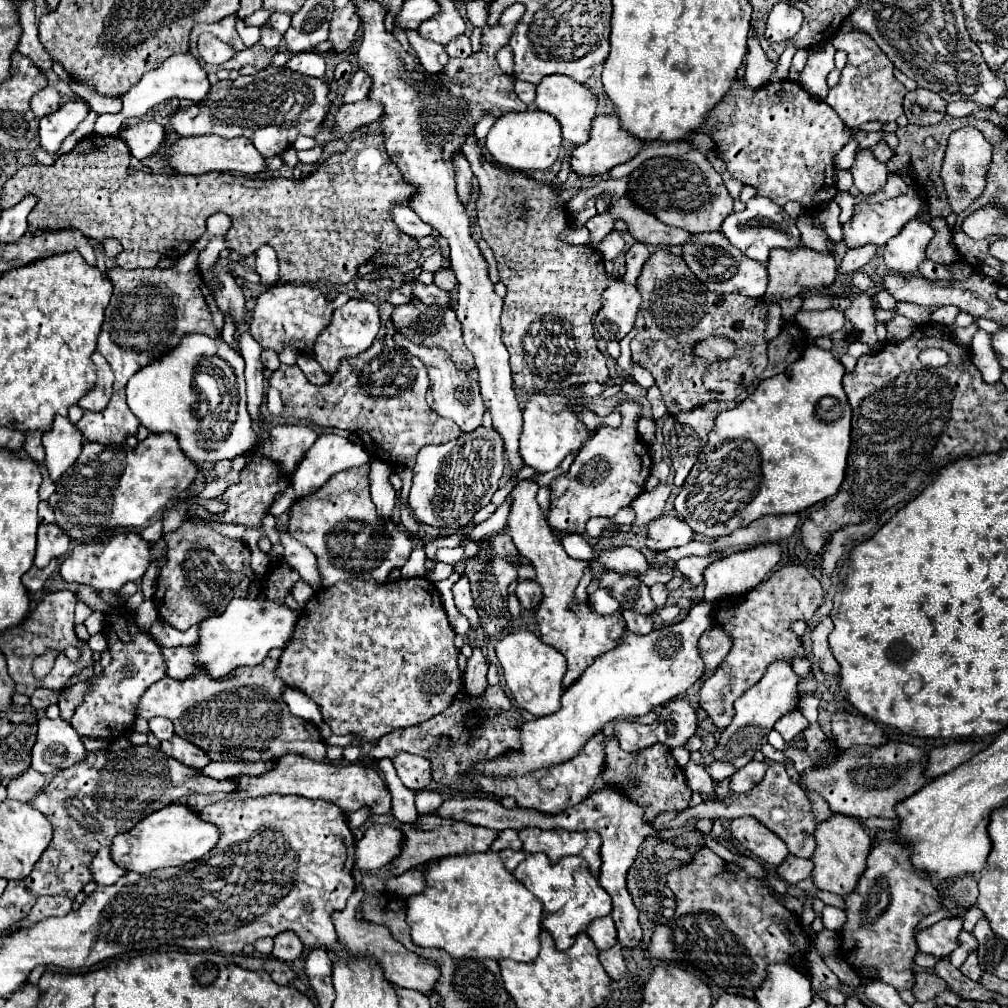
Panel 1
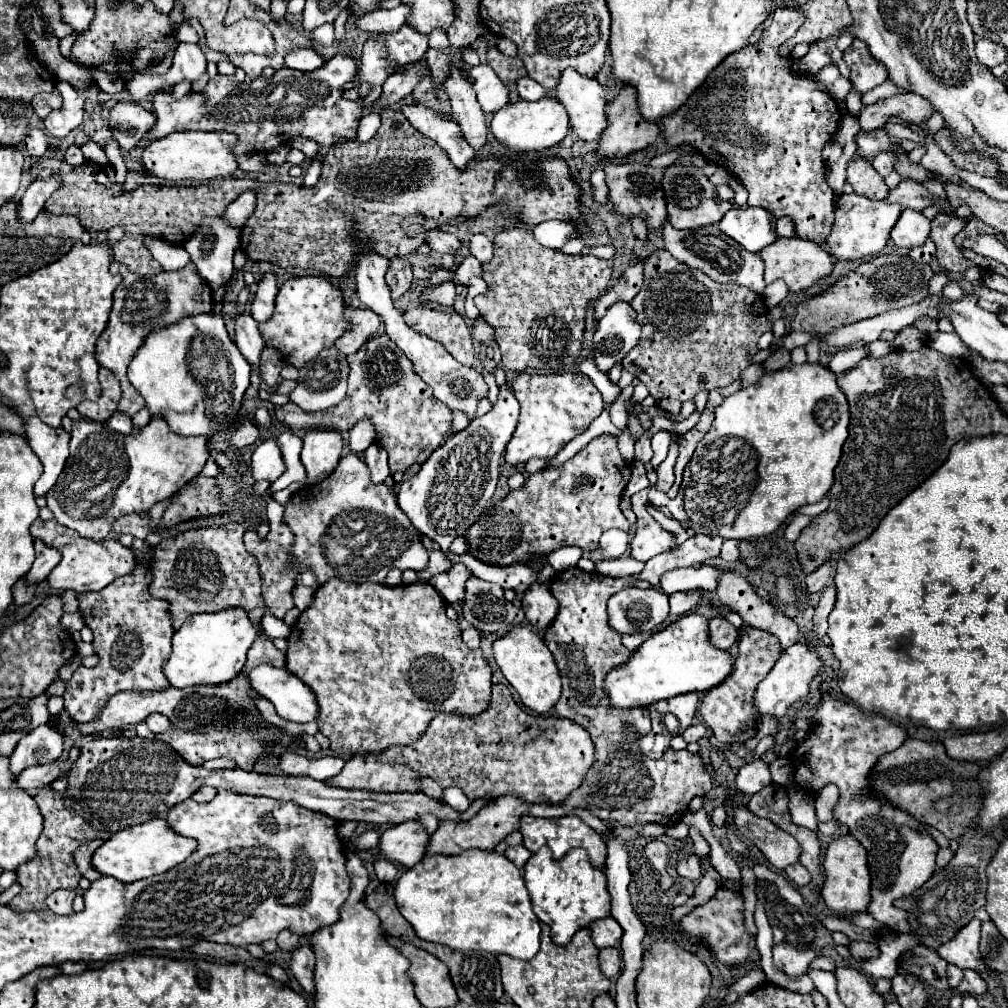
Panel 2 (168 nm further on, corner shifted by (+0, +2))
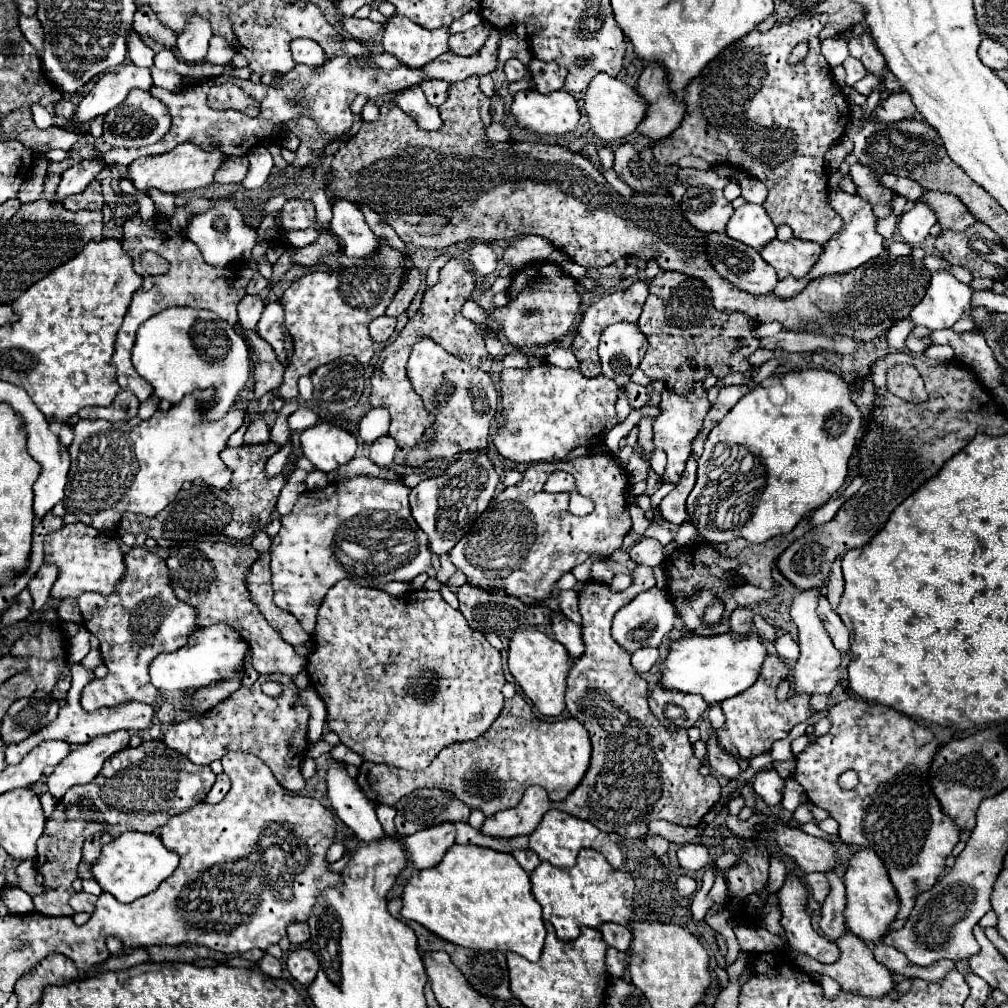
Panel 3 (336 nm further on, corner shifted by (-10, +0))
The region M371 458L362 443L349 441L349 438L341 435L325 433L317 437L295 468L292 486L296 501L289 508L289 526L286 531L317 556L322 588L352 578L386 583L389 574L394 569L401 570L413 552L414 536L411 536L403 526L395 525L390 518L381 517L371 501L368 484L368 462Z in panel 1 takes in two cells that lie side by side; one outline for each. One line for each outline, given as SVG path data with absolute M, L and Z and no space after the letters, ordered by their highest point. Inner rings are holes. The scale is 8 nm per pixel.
M333 433L318 436L315 443L305 453L303 460L295 468L292 486L296 498L307 497L307 495L315 493L320 487L323 487L323 484L328 483L331 476L336 475L339 471L366 465L371 458L360 442L352 442L347 437L334 435Z
M368 464L339 471L315 493L296 498L289 508L289 535L317 556L322 588L341 580L359 578L386 583L394 569L401 570L413 552L411 533L390 518L379 515L371 501Z

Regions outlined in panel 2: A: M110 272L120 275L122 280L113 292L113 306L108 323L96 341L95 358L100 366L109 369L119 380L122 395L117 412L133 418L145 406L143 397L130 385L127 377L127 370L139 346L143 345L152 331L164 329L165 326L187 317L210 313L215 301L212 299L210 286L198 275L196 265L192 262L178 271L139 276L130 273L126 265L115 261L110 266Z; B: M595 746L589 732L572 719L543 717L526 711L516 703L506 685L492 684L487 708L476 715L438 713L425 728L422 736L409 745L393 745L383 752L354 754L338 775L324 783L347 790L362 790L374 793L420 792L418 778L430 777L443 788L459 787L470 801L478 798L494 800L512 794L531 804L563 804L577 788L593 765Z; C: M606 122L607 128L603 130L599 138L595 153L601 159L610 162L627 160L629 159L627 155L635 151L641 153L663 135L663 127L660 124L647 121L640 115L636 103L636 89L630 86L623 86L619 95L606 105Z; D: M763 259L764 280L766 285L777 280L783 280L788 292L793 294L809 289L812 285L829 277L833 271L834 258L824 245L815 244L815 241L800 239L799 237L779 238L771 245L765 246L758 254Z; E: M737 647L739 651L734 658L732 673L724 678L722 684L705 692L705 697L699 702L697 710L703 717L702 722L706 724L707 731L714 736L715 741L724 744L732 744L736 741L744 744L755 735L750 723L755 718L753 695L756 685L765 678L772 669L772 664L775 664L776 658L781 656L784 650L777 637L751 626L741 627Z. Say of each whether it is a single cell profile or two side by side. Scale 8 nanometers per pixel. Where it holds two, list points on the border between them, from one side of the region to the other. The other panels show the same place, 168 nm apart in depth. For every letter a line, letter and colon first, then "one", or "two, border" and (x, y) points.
A: one
B: one
C: one
D: one
E: one

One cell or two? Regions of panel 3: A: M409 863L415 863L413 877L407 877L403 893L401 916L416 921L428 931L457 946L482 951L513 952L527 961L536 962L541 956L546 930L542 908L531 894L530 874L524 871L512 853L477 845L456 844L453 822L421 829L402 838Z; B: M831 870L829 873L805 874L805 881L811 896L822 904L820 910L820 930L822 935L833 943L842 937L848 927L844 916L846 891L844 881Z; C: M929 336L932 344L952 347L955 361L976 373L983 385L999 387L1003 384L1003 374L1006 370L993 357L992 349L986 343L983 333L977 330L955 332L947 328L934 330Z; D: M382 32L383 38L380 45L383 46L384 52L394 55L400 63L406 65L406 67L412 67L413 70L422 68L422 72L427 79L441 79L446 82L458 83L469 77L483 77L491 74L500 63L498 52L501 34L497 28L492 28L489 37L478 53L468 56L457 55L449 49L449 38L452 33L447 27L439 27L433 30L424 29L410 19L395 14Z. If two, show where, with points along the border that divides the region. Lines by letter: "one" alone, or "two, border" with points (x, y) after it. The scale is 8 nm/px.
A: two, border (455, 844), (446, 851), (439, 862), (428, 868), (415, 871)
B: two, border (826, 874), (829, 891), (822, 904)
C: one
D: two, border (450, 50), (446, 50), (421, 67)

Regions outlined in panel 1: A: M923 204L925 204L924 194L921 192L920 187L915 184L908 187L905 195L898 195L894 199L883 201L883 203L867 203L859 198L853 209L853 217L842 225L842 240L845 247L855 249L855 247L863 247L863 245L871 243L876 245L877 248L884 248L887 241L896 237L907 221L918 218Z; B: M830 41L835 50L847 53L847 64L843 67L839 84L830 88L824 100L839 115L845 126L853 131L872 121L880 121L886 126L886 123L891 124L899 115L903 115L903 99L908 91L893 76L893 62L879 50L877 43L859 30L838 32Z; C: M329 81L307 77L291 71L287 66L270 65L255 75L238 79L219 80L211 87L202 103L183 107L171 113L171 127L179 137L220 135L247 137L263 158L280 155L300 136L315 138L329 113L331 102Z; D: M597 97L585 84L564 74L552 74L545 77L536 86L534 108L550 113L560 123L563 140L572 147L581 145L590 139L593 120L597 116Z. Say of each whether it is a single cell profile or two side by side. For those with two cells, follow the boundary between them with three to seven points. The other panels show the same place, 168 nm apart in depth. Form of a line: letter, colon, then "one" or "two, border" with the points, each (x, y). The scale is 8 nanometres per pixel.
A: one
B: one
C: one
D: one

